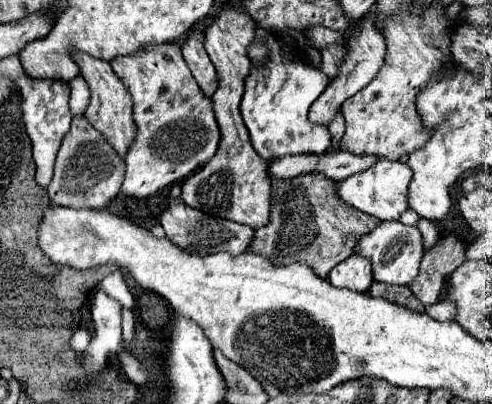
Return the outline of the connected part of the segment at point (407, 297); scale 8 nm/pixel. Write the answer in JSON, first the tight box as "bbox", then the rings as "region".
{"bbox":[370,281,426,313],"region":[[[374,281],[370,287],[370,295],[372,297],[382,297],[388,299],[392,303],[400,303],[404,307],[408,307],[414,313],[426,313],[426,307],[410,293],[410,287],[398,287],[398,285],[384,285]]]}

